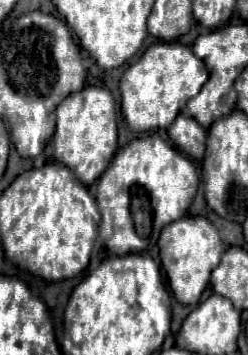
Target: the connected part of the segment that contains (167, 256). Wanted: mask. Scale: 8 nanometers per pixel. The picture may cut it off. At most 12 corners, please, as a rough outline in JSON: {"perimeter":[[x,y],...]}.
{"perimeter":[[183,217],[159,237],[179,303],[199,303],[225,245],[205,217]]}

